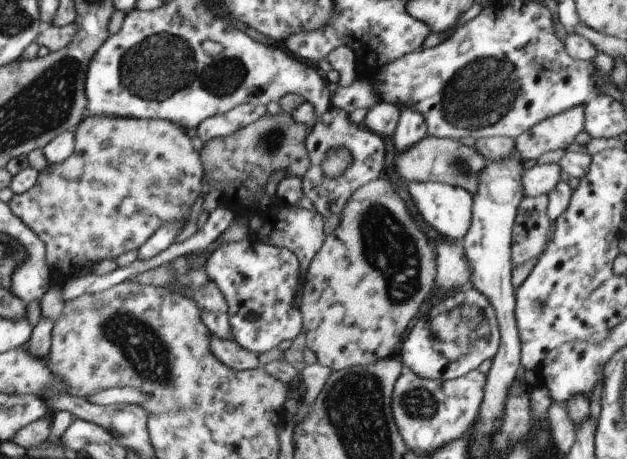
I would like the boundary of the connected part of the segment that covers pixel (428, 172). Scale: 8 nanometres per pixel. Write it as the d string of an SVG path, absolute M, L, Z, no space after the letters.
M428 135L408 151L397 153L397 156L395 169L401 179L409 182L444 182L462 187L473 196L478 191L478 177L487 163L487 159L472 146L462 145L458 140Z

